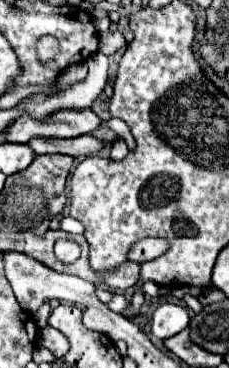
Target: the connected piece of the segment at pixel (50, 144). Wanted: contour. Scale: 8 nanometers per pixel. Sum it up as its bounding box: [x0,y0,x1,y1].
[28,135,102,157]

